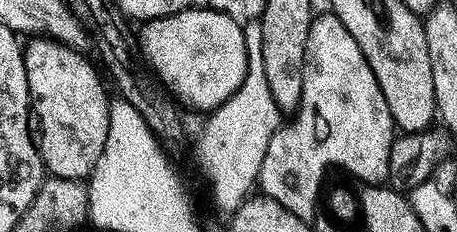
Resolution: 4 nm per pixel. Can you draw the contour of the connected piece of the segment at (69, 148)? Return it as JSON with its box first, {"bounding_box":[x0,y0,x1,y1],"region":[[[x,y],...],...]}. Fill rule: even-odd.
{"bounding_box":[23,36,111,179],"region":[[[35,36],[28,42],[23,63],[46,173],[57,178],[90,179],[109,132],[111,102],[107,90],[86,53],[46,36]]]}

